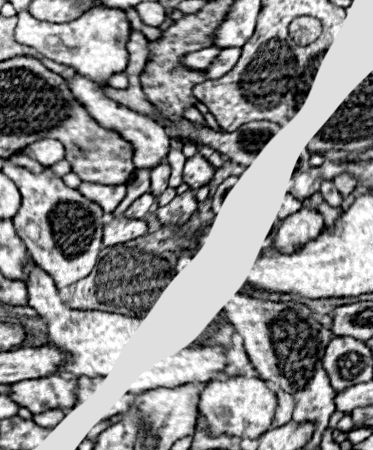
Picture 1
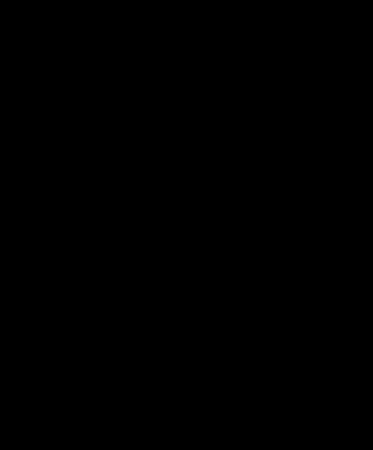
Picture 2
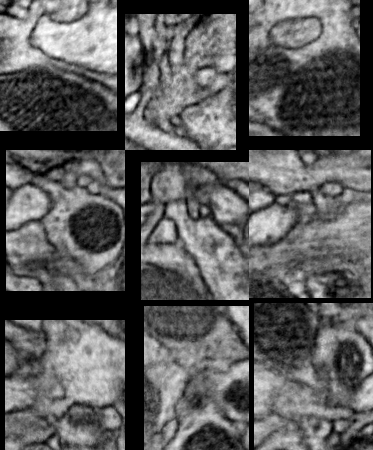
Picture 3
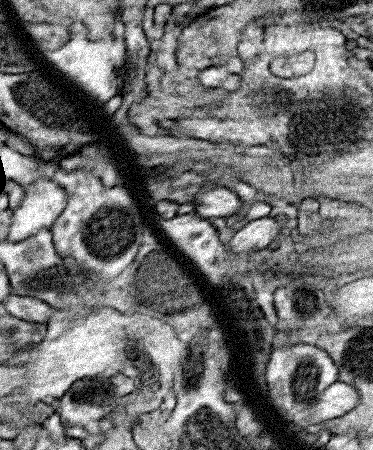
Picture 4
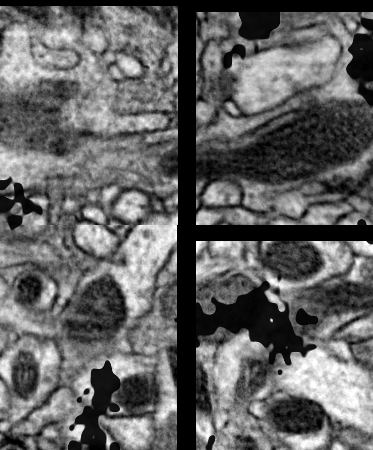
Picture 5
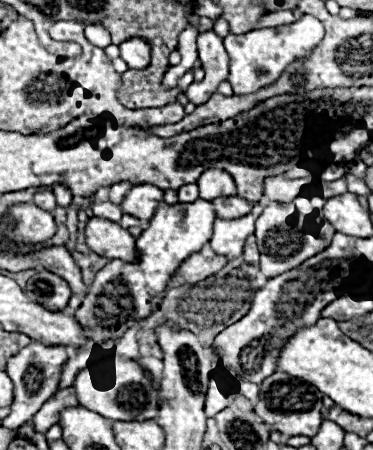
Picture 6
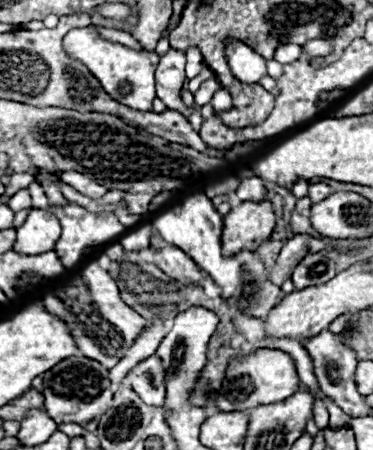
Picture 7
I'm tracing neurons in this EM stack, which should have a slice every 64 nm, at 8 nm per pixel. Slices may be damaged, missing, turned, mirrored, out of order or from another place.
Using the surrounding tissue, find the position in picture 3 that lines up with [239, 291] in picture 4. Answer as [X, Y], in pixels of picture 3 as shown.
[265, 286]

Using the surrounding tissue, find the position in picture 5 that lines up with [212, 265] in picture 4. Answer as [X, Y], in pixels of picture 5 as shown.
[125, 267]

